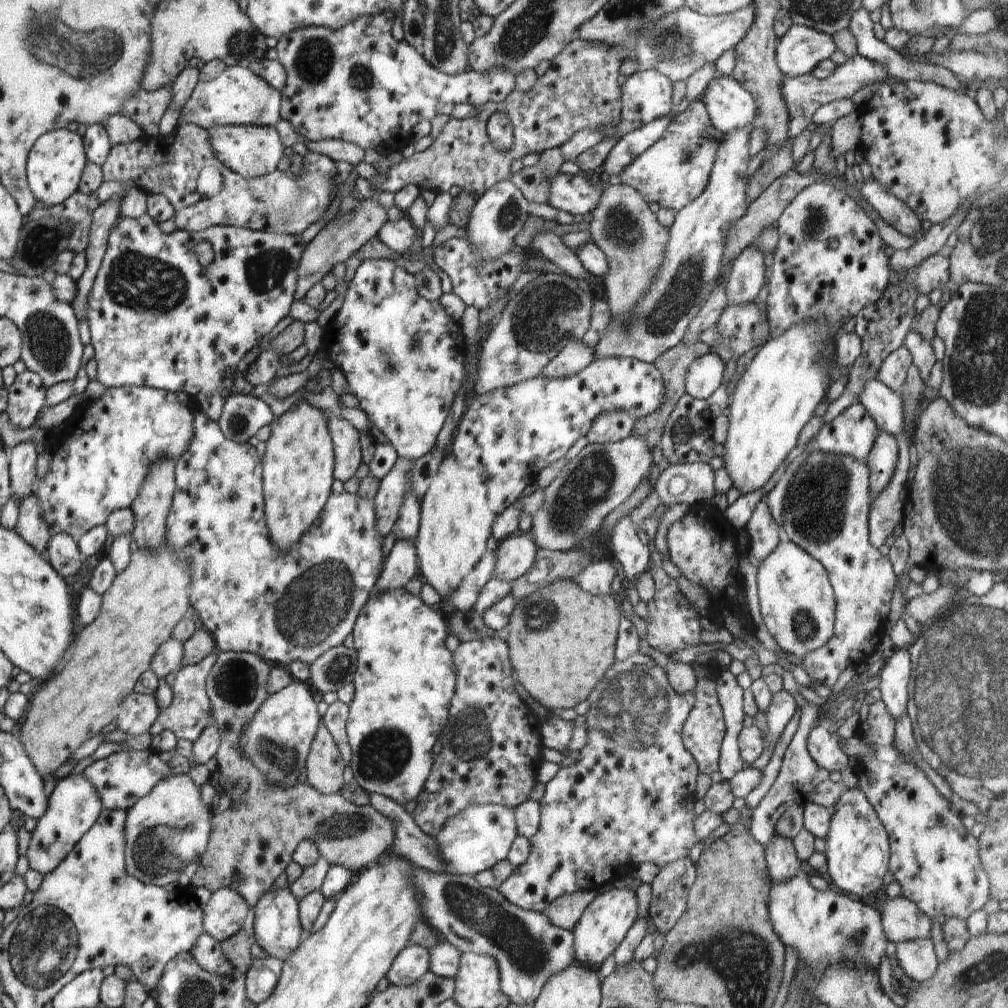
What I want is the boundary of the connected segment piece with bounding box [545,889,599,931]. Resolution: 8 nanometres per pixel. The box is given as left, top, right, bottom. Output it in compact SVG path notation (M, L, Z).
M578 890L577 893L566 894L556 898L547 907L545 916L553 923L553 926L573 931L580 921L584 910L594 901L599 890Z

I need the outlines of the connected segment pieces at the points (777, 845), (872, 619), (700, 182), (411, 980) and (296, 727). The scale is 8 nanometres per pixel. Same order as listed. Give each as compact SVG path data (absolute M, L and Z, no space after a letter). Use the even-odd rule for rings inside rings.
M777 834L765 848L765 860L772 883L785 882L786 879L794 877L801 868L793 840Z
M820 451L810 453L804 460L786 491L781 529L786 532L789 540L822 564L836 602L833 638L797 662L813 680L831 690L846 668L858 669L862 664L877 658L879 645L886 635L886 623L897 577L888 556L882 556L869 542L868 516L873 500L869 488L869 466L865 462L839 453L824 454Z
M702 98L690 103L682 114L672 118L662 138L618 176L619 181L634 188L648 204L654 202L660 208L680 211L698 199L708 185L718 149L712 128Z
M407 945L394 960L387 978L391 985L414 985L429 970L430 952L424 946Z
M294 680L283 690L268 696L245 724L239 738L243 756L265 775L270 785L278 789L294 787L306 770L305 762L321 718L310 690L302 682Z

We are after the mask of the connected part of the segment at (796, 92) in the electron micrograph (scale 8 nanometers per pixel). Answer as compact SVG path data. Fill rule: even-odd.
M854 54L844 64L838 66L826 79L814 79L811 74L798 77L783 76L782 97L787 105L790 121L788 123L788 138L794 139L802 135L803 131L811 124L814 112L834 100L851 98L858 90L874 82L886 80L886 68L882 64L876 64L869 59Z

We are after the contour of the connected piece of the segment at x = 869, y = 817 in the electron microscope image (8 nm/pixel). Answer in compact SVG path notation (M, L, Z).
M858 788L844 791L835 808L836 812L831 816L826 834L824 854L827 877L842 893L862 899L880 889L889 870L890 844L887 831L866 796Z

